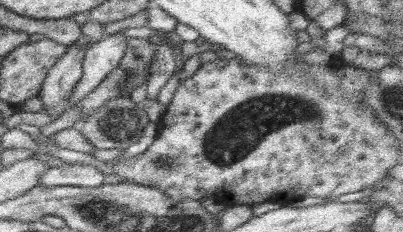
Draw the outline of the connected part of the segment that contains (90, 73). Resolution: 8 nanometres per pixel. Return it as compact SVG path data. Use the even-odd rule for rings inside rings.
M122 31L106 35L86 50L83 60L82 78L75 84L69 96L72 106L82 100L92 89L96 88L112 72L124 57L128 40Z

